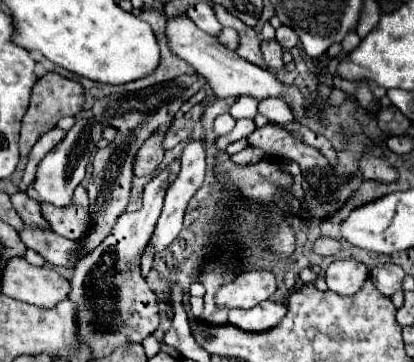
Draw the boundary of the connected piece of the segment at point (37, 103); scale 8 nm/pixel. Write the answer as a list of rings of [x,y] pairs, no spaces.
[[[45,74],[43,78],[37,80],[37,84],[33,86],[33,94],[31,94],[31,106],[23,118],[23,126],[21,126],[21,140],[19,140],[19,150],[21,156],[27,156],[29,150],[33,148],[33,144],[49,130],[55,128],[57,120],[63,116],[77,116],[81,112],[81,106],[85,102],[85,90],[81,88],[81,84],[67,80],[59,74]]]

